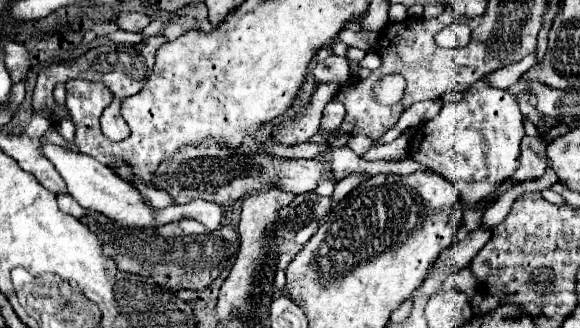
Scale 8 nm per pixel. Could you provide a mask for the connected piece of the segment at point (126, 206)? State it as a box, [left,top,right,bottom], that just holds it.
[40,142,162,230]

